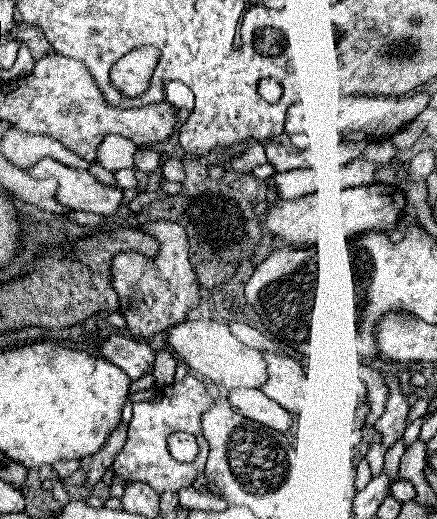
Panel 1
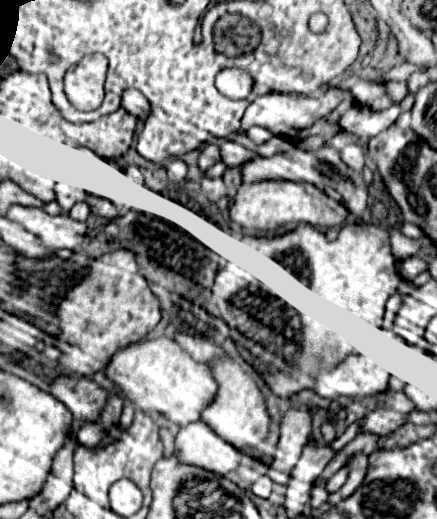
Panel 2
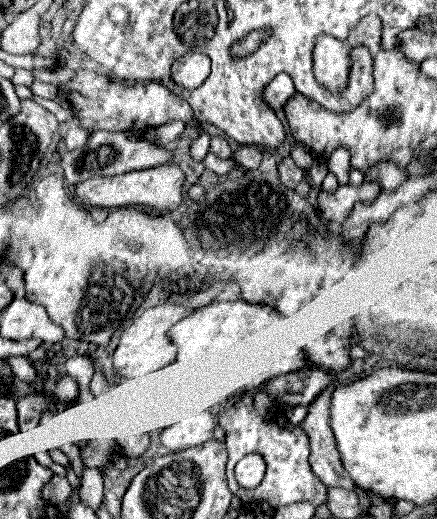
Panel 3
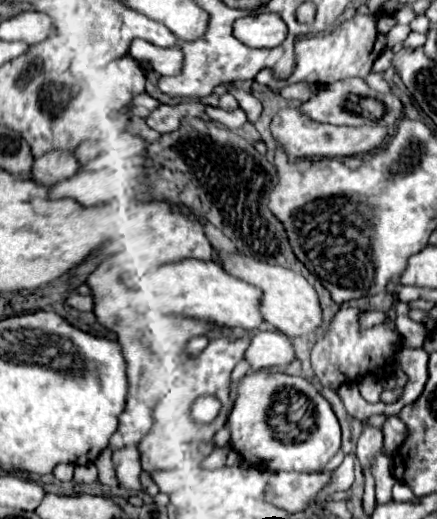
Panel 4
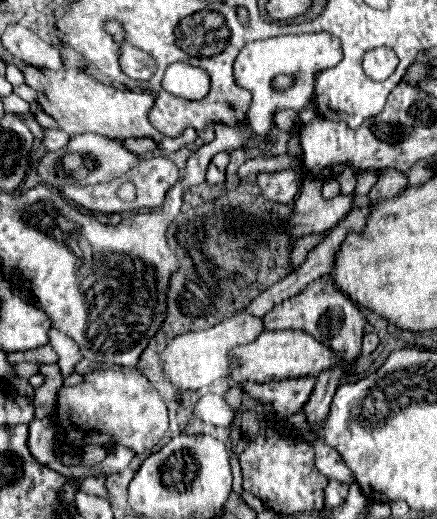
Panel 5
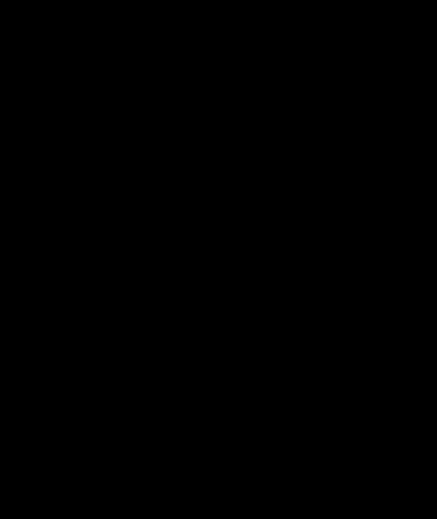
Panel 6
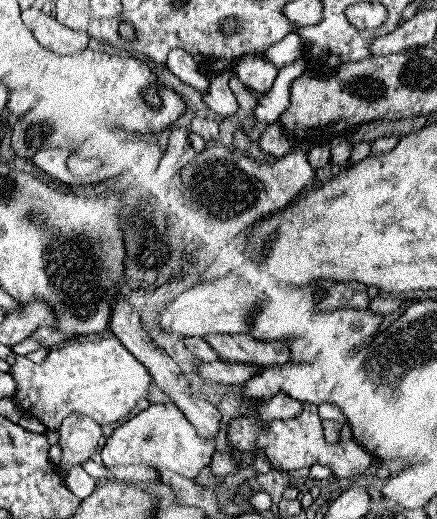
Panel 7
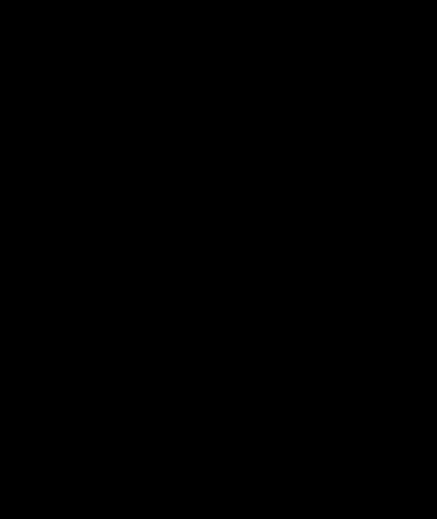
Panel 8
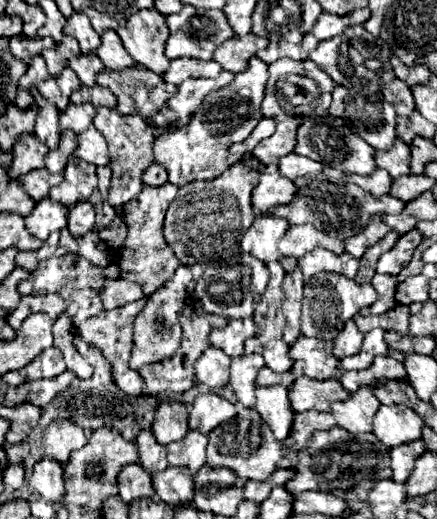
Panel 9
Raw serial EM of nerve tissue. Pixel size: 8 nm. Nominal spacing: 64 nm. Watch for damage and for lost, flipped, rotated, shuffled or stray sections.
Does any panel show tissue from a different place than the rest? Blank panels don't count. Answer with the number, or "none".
9

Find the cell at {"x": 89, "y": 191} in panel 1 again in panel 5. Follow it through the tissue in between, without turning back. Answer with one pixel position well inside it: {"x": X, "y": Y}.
{"x": 311, "y": 215}

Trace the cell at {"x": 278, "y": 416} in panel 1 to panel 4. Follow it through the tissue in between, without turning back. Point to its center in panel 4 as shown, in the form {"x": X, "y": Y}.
{"x": 268, "y": 349}

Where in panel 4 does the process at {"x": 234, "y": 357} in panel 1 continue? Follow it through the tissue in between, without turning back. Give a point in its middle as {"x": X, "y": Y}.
{"x": 207, "y": 291}

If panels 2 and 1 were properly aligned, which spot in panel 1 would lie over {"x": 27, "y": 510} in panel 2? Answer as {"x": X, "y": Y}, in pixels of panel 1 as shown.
{"x": 79, "y": 468}

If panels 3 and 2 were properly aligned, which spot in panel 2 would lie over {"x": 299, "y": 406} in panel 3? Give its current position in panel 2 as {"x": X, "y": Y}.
{"x": 87, "y": 427}

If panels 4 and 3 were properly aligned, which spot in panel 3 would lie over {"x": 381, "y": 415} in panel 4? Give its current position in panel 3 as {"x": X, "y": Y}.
{"x": 77, "y": 481}

